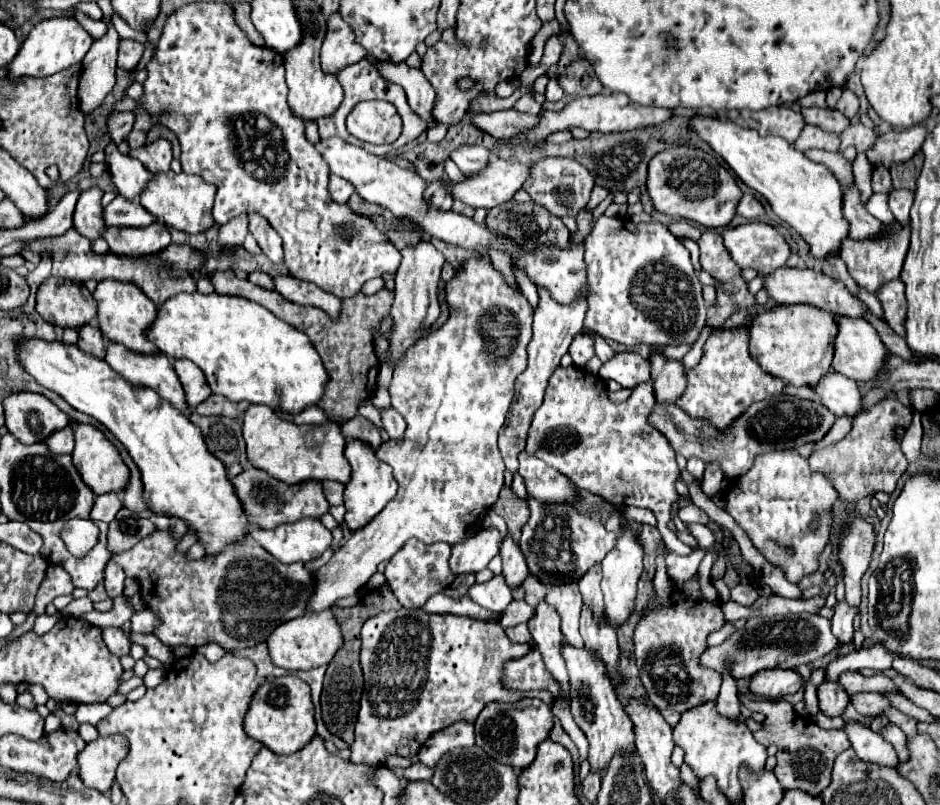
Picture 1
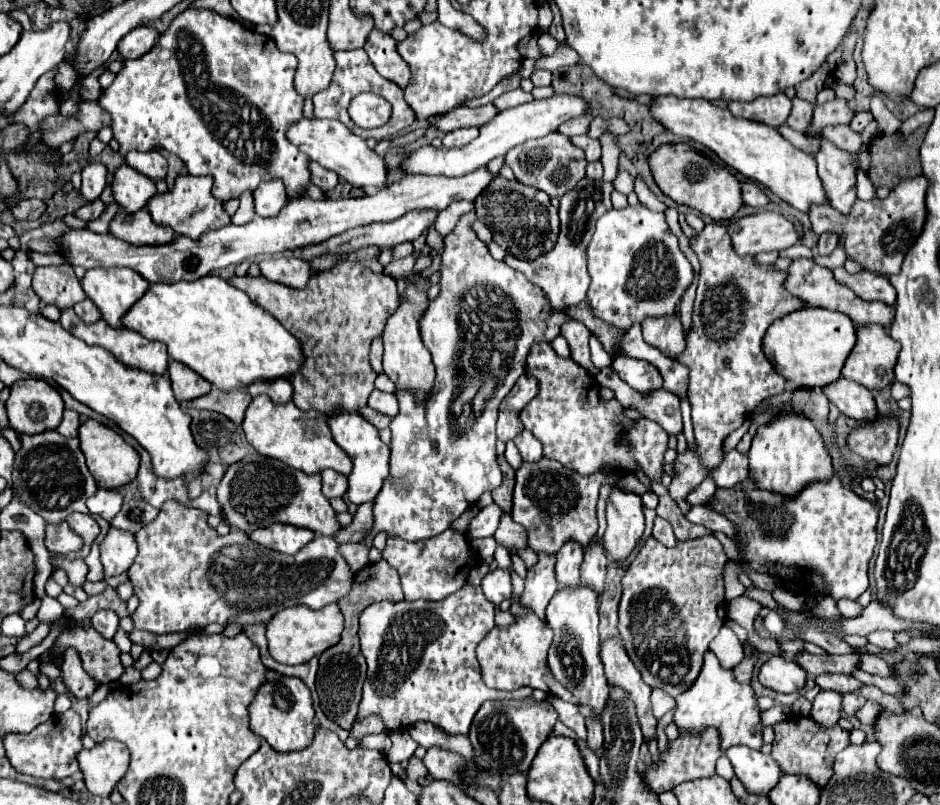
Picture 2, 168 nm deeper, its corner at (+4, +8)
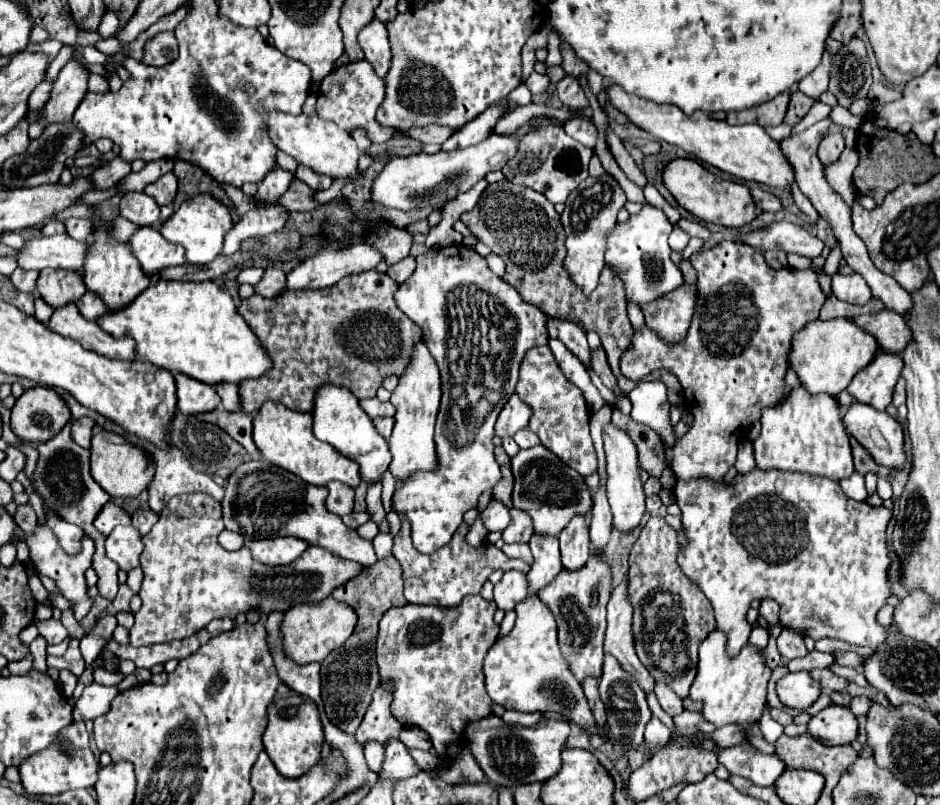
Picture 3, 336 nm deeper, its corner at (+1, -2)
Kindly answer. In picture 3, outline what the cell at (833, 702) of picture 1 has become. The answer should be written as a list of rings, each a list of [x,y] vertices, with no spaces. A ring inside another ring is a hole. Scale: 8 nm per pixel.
[[[830,704],[816,716],[812,716],[812,720],[808,722],[808,732],[814,738],[832,746],[850,744],[858,734],[858,724],[848,708]]]

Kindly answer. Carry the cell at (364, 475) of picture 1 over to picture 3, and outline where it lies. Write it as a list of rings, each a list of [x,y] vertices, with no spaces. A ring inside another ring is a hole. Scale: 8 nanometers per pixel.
[[[322,386],[318,390],[316,402],[314,402],[314,434],[318,440],[328,442],[334,446],[340,454],[360,464],[360,476],[366,484],[374,484],[382,478],[382,474],[388,470],[388,464],[392,460],[388,442],[376,432],[372,420],[364,414],[358,400],[350,390],[344,390],[342,386]]]

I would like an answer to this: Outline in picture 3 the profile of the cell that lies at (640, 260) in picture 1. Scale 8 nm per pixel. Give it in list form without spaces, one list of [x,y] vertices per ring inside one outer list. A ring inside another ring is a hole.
[[[644,206],[638,214],[630,216],[624,224],[616,224],[616,228],[606,236],[606,266],[616,270],[618,278],[624,284],[626,302],[634,302],[636,306],[644,306],[646,302],[654,302],[664,298],[672,290],[684,284],[682,270],[672,262],[668,236],[672,232],[672,224],[666,214],[654,206]]]

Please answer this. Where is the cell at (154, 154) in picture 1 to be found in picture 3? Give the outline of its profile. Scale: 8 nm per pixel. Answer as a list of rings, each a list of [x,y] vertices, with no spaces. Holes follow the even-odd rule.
[[[166,172],[156,182],[148,184],[144,188],[144,192],[148,196],[152,196],[160,206],[162,204],[172,204],[174,202],[174,196],[176,196],[176,176],[172,172]]]

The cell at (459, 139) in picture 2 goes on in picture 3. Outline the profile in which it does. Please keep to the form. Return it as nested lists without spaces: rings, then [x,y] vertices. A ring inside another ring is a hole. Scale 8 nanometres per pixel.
[[[490,106],[490,110],[484,110],[478,118],[474,118],[474,122],[470,122],[470,126],[462,126],[462,130],[456,130],[442,144],[442,150],[456,150],[456,148],[466,148],[466,146],[482,142],[492,132],[500,114],[502,114],[502,108]]]

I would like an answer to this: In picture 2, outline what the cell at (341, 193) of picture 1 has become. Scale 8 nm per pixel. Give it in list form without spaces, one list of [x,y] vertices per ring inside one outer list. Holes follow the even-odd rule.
[[[309,162],[309,170],[311,170],[311,182],[313,182],[315,186],[319,186],[321,190],[333,188],[333,186],[339,182],[339,178],[335,176],[335,172],[331,172],[331,170],[327,170],[327,168],[321,168],[319,164],[311,164],[311,162]]]

